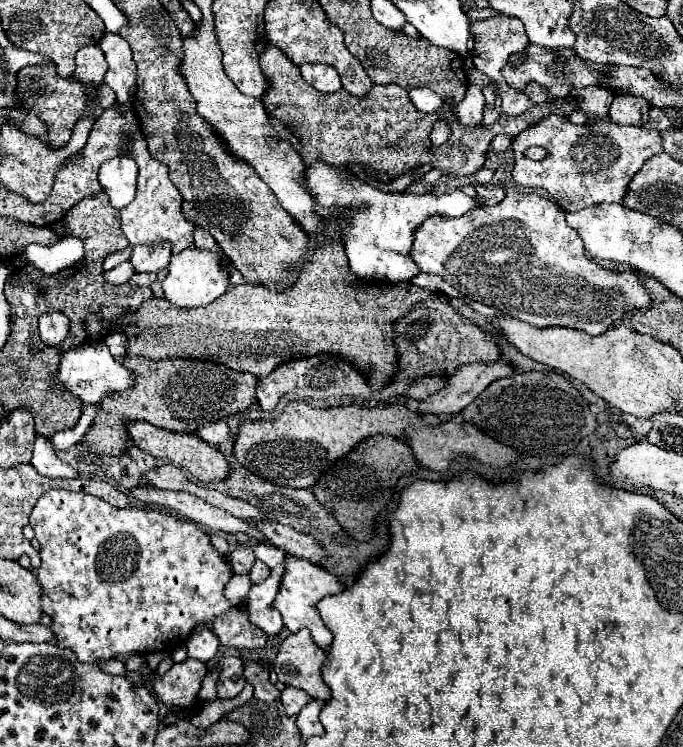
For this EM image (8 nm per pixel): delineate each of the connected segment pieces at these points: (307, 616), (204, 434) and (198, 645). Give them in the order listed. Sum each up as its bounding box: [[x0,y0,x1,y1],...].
[[272,556,342,648],[194,422,228,446],[186,628,220,662]]

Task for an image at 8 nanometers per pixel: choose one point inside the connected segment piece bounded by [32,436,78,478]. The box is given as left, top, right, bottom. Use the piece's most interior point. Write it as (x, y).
(45, 460)

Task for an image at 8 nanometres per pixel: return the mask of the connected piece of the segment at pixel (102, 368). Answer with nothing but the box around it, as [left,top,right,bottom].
[54,340,134,406]

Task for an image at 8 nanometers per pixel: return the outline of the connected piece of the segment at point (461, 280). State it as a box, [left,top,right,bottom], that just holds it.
[412,190,652,336]

